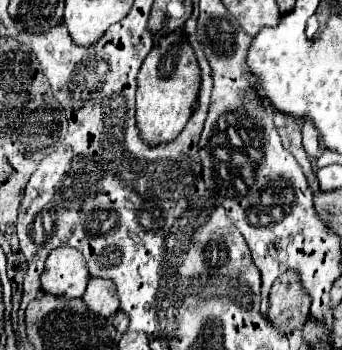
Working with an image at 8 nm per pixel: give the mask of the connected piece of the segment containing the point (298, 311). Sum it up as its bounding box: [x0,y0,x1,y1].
[268,270,310,334]

